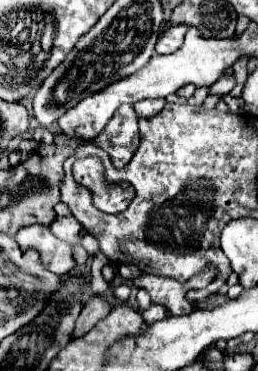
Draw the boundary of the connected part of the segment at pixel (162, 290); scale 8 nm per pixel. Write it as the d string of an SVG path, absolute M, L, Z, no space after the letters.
M141 274L139 278L133 280L135 286L149 290L149 296L155 304L165 306L173 316L189 314L193 304L187 300L187 284L181 284L173 278L161 278L161 276L151 276L151 274Z

